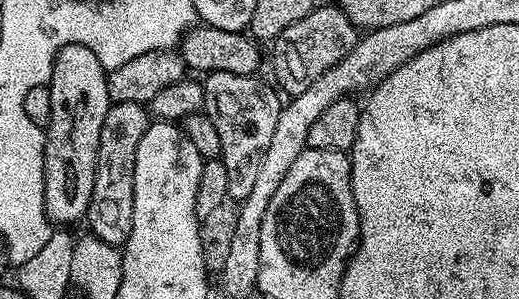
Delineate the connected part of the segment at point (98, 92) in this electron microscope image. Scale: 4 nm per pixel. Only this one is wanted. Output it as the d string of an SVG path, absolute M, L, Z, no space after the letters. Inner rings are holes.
M67 45L59 49L47 84L51 97L51 117L45 131L45 215L53 225L71 225L67 223L85 219L85 211L91 201L91 189L95 189L99 133L111 102L107 93L108 80L108 74L101 68L97 58L88 54L83 45Z

